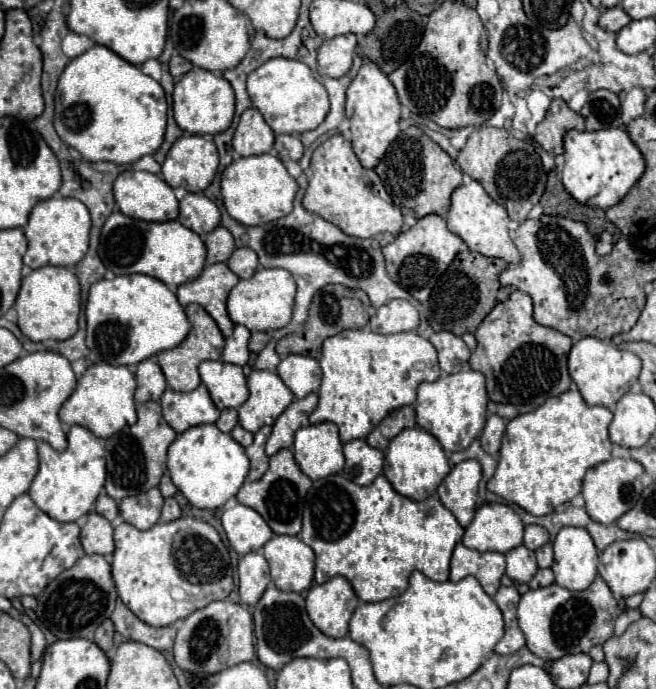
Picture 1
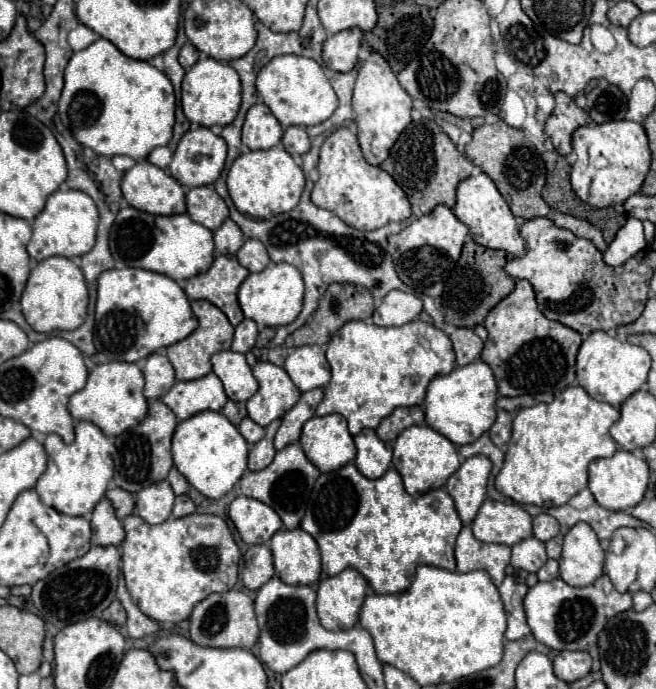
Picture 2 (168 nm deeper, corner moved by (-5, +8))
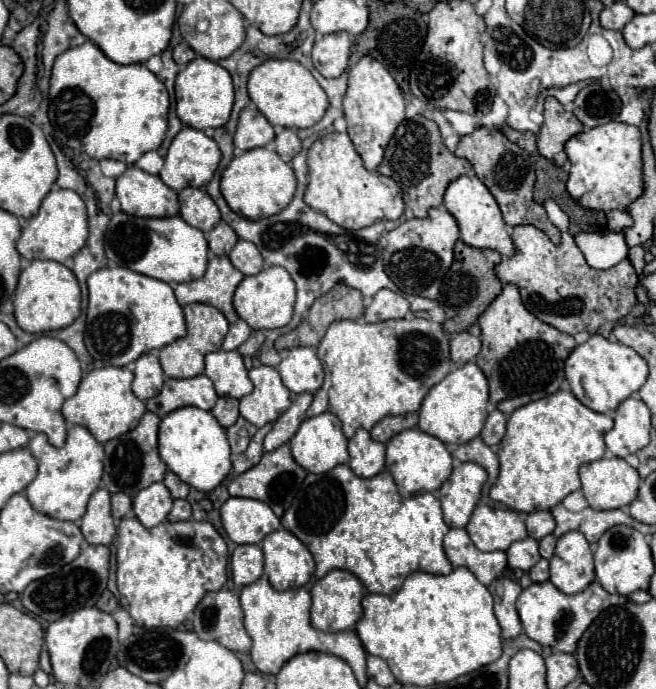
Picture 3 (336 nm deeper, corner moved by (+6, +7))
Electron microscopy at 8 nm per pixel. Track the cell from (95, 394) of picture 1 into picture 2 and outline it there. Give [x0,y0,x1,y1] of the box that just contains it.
[69,361,147,437]

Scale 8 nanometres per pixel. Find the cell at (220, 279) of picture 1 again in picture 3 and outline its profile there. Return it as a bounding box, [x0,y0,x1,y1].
[174,256,244,324]

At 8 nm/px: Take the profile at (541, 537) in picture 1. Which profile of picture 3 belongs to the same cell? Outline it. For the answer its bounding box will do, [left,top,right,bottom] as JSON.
[526,510,556,540]

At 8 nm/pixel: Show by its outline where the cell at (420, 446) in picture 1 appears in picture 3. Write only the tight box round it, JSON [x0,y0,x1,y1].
[386,428,452,498]

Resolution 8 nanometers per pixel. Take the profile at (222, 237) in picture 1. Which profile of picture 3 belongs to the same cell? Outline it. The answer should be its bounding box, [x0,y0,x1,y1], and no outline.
[208,220,238,256]

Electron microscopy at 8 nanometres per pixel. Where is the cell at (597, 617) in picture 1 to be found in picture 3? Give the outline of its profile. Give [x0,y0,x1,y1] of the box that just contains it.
[516,580,620,654]

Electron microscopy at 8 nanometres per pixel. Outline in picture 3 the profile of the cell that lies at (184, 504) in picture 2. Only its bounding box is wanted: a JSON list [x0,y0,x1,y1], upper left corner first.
[168,500,190,522]

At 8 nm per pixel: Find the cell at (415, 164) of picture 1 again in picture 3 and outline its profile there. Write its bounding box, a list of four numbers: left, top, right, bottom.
[378,116,472,218]

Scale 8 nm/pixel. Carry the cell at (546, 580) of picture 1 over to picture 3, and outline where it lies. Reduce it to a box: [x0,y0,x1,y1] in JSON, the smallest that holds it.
[530,558,548,582]

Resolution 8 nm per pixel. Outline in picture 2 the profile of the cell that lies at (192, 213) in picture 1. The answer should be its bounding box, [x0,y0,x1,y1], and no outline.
[187,187,229,231]

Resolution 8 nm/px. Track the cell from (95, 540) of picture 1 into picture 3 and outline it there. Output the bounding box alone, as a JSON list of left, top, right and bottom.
[80,490,116,544]

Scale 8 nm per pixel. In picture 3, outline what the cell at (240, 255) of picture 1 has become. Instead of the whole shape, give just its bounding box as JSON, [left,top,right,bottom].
[228,240,264,276]

